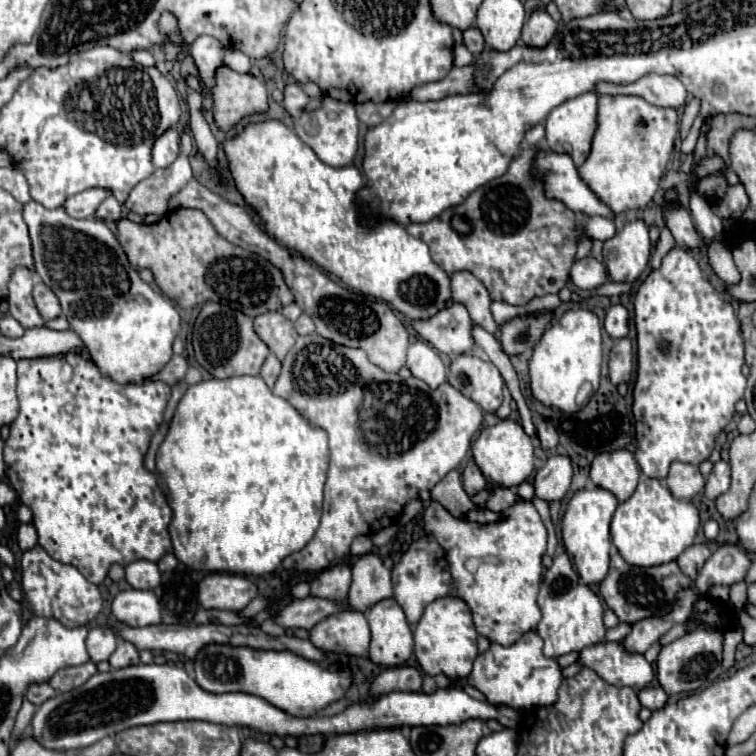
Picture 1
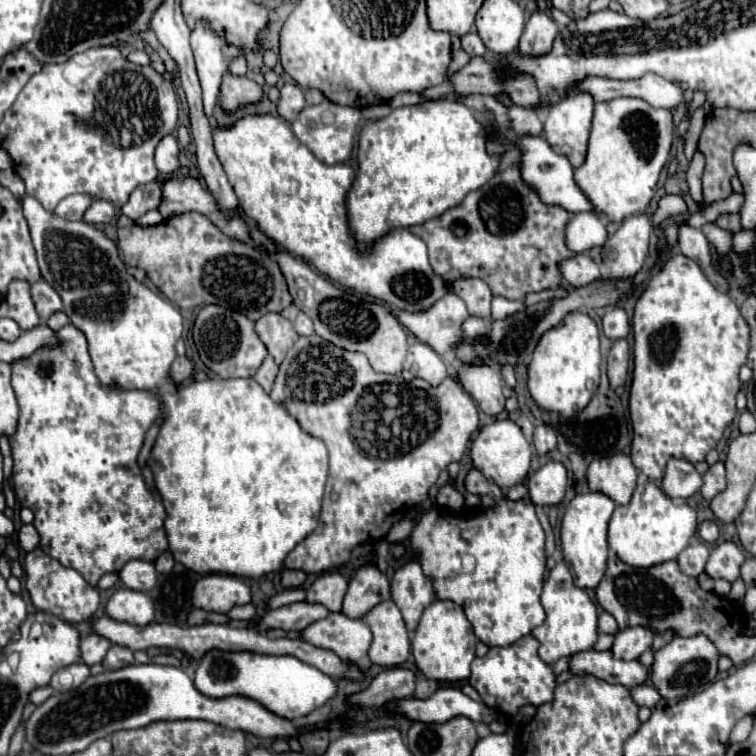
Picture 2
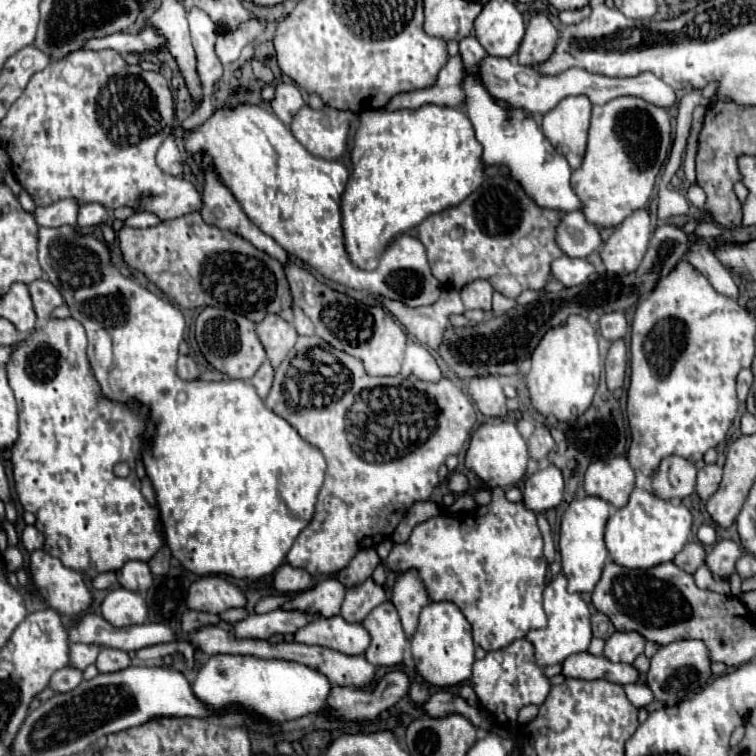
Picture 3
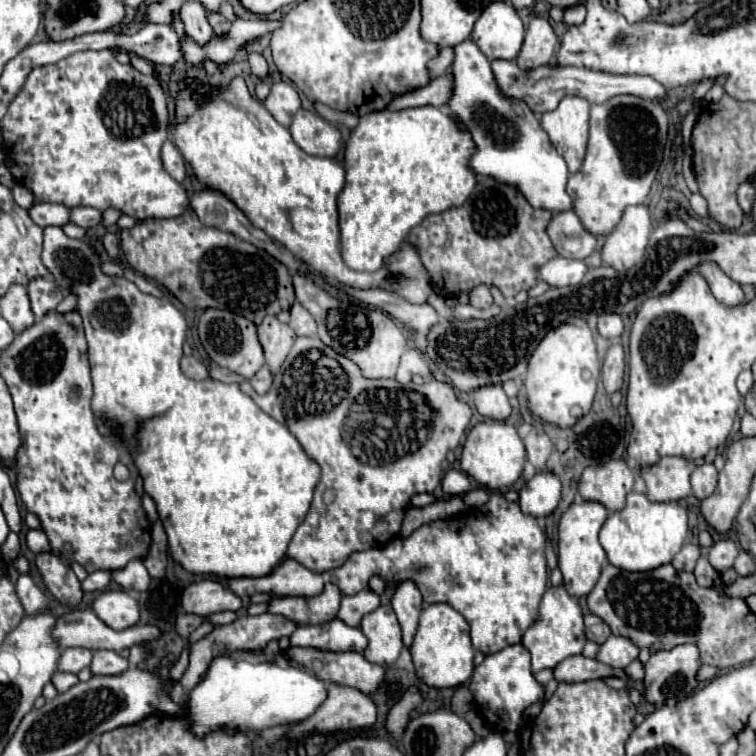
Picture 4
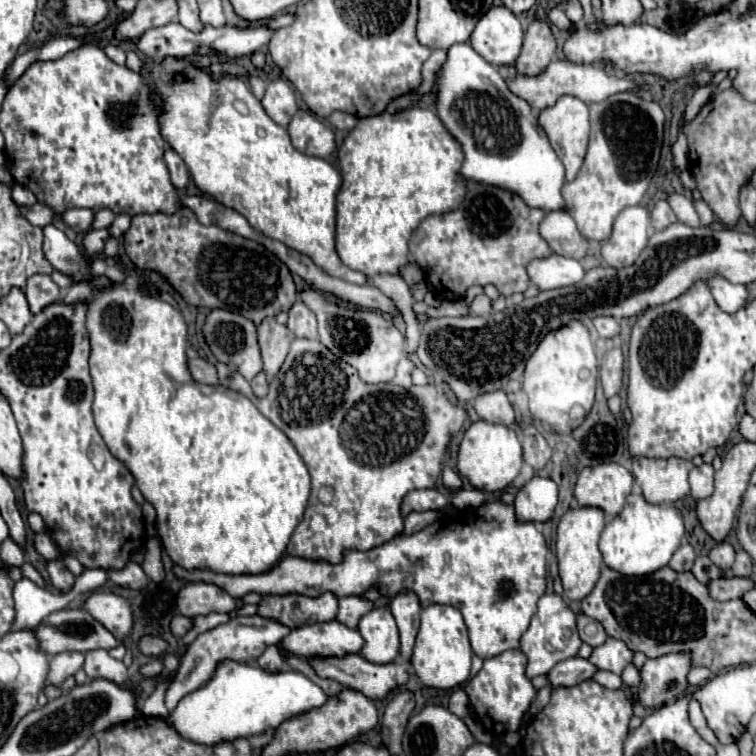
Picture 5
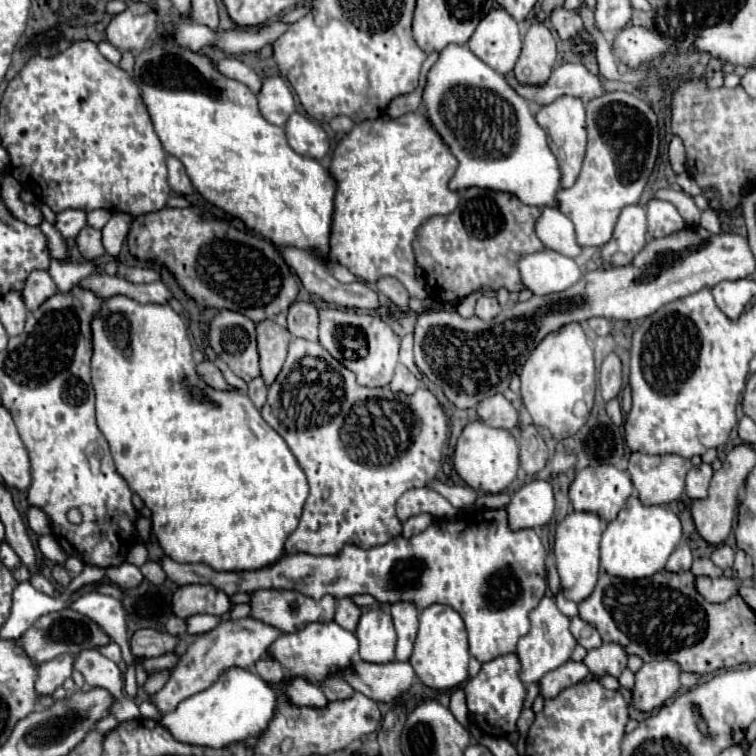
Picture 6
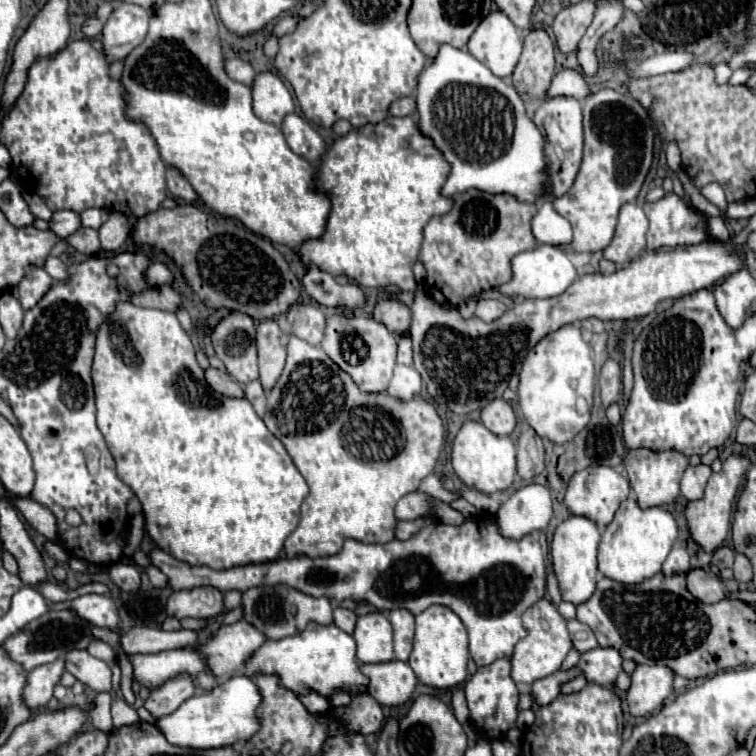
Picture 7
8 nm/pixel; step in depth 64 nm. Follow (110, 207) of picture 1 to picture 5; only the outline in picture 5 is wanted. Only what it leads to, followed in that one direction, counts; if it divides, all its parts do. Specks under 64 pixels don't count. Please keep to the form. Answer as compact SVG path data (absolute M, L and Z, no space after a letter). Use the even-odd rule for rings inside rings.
M72 208L62 214L62 222L70 226L76 234L82 234L92 226L92 214L94 212L88 208Z

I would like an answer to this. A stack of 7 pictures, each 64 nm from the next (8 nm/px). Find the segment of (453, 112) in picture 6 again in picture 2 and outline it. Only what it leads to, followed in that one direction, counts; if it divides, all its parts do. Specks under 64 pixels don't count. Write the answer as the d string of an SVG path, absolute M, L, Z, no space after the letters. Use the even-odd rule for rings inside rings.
M468 32L468 36L462 36L462 50L468 56L484 56L486 54L486 48L476 32ZM484 122L484 134L486 134L488 154L500 154L502 156L502 154L506 154L510 150L516 150L518 152L518 162L516 164L520 168L520 176L522 176L522 180L532 190L536 190L536 194L540 196L540 200L544 204L562 206L570 214L592 210L592 204L580 192L580 188L576 186L576 182L572 178L574 168L568 162L568 158L562 156L562 154L556 154L542 136L534 136L534 134L514 134L514 136L508 136L504 132L498 132L498 128L492 122Z

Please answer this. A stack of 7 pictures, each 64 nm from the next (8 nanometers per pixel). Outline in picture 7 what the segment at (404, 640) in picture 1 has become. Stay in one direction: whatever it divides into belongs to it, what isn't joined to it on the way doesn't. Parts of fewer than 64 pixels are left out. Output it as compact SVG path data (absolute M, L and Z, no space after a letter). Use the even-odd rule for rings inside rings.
M370 612L360 616L354 628L354 640L358 648L358 660L364 664L390 662L392 654L392 626L382 612Z

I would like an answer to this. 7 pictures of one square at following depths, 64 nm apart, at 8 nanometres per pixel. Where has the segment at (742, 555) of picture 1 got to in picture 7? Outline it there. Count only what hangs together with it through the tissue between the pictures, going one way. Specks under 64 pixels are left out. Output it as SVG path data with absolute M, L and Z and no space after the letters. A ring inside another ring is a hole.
M726 546L718 548L718 550L714 552L714 556L712 556L712 564L718 566L720 570L722 570L722 568L732 568L732 564L734 564L734 550L730 550L730 548L726 548Z

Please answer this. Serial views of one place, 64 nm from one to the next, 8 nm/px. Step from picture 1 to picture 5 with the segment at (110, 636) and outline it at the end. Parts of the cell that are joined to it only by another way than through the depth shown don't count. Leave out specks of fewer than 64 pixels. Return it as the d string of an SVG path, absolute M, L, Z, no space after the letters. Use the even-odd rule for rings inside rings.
M62 652L50 660L50 670L44 686L62 686L68 676L74 676L84 662L82 652Z

